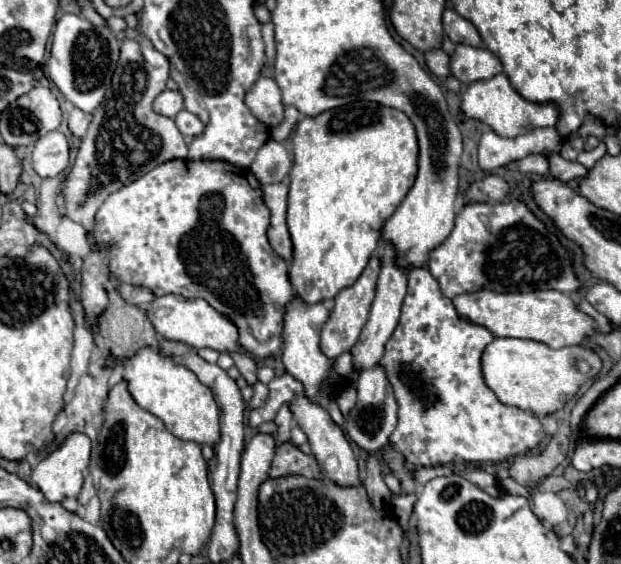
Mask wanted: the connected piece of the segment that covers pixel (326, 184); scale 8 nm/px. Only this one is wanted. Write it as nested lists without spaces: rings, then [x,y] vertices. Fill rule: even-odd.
[[[352,102],[320,116],[304,116],[296,124],[292,144],[294,164],[290,170],[286,222],[294,250],[288,276],[294,292],[306,304],[316,304],[352,286],[378,248],[382,226],[404,200],[412,180],[416,180],[416,130],[410,118],[396,108],[376,102]]]

